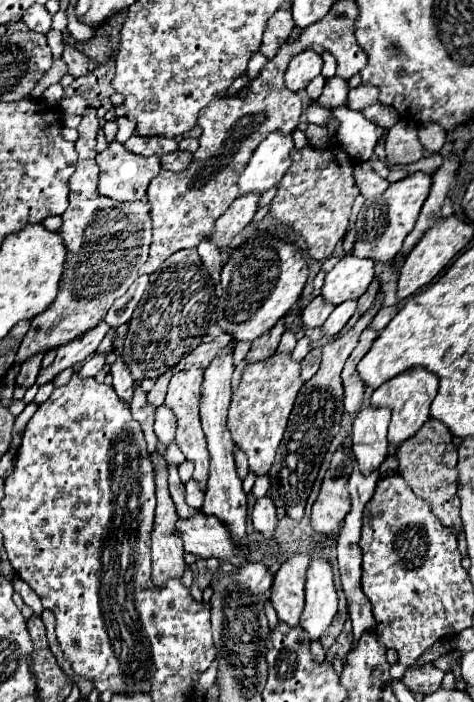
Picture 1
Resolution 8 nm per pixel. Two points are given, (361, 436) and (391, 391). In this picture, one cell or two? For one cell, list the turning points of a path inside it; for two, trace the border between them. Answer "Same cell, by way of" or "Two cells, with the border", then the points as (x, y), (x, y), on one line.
Two cells, with the border (370, 406), (374, 408), (388, 407), (389, 409), (391, 409), (392, 415), (388, 426), (388, 444)

